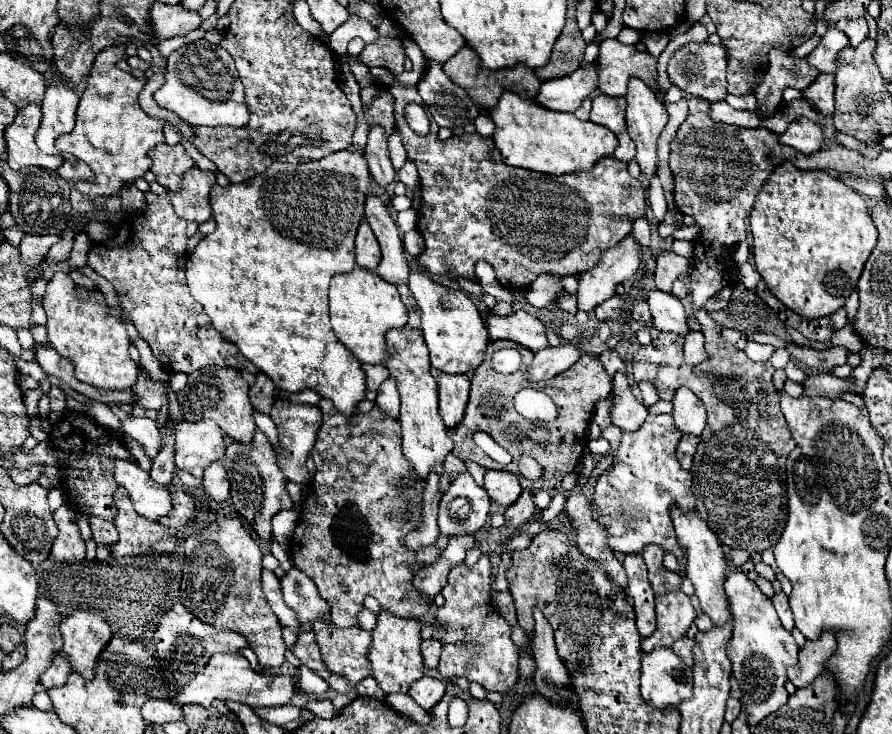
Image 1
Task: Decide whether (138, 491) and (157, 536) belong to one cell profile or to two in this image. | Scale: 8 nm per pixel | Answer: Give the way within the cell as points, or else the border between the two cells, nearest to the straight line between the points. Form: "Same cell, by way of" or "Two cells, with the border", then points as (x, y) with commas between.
Two cells, with the border (120, 486), (126, 489), (130, 500), (133, 502), (134, 510), (139, 515), (142, 515), (146, 520), (160, 522)

